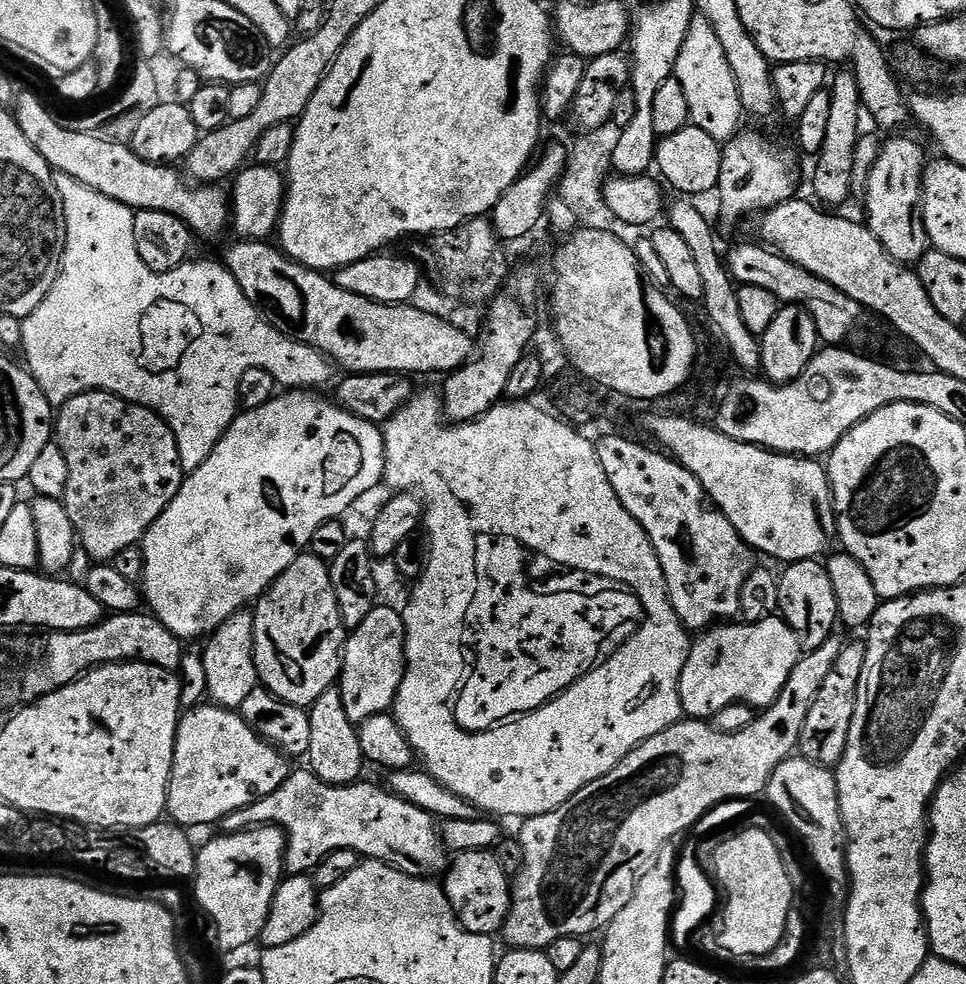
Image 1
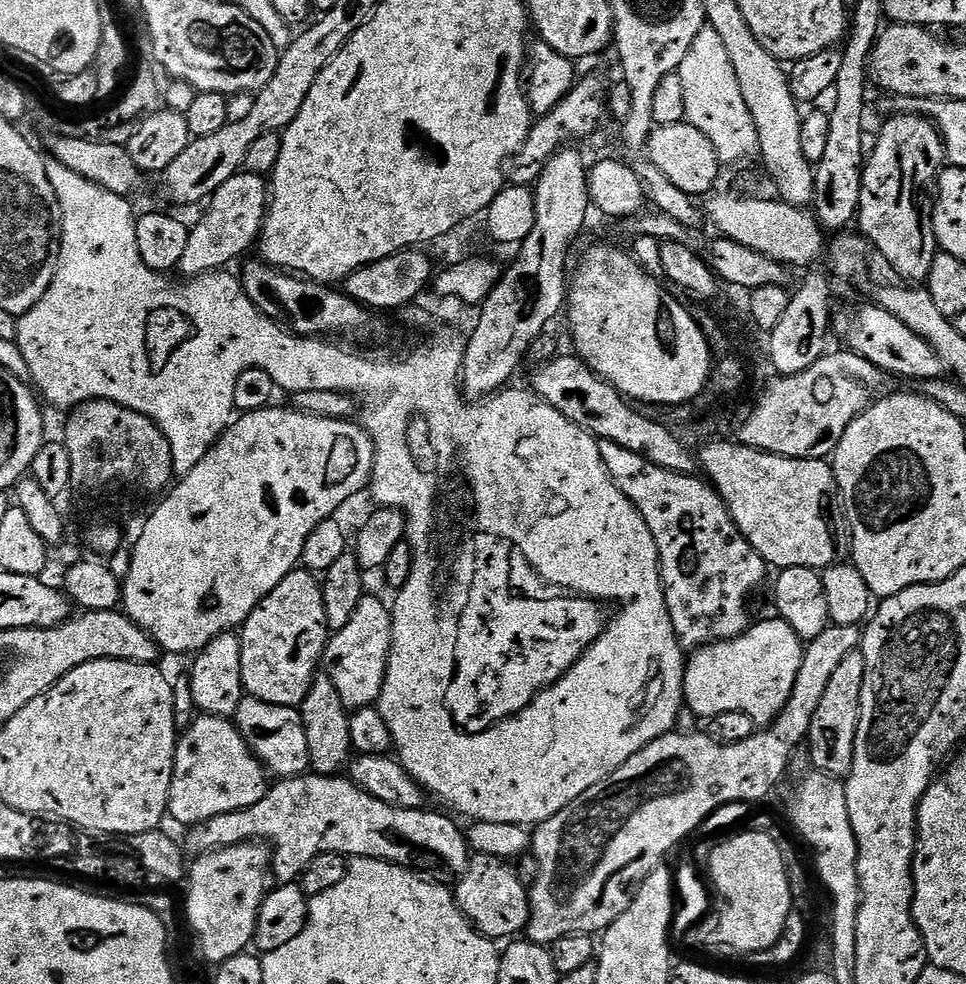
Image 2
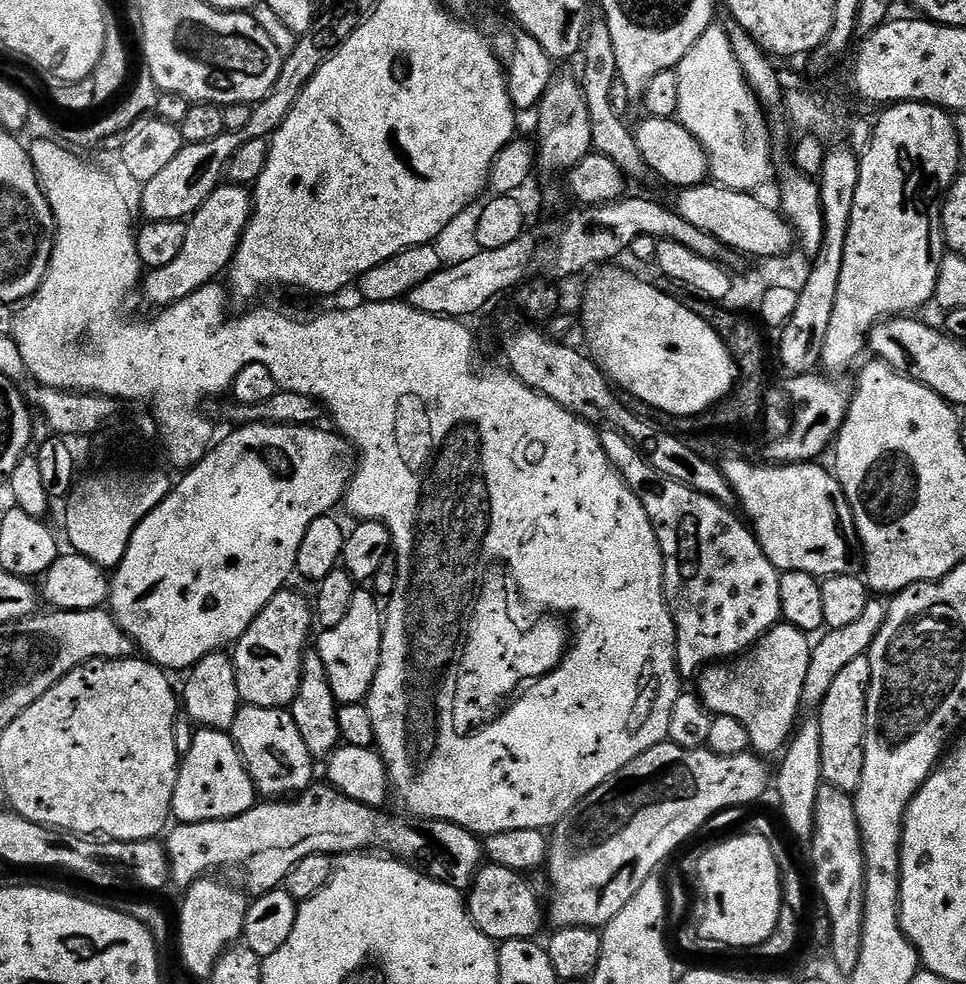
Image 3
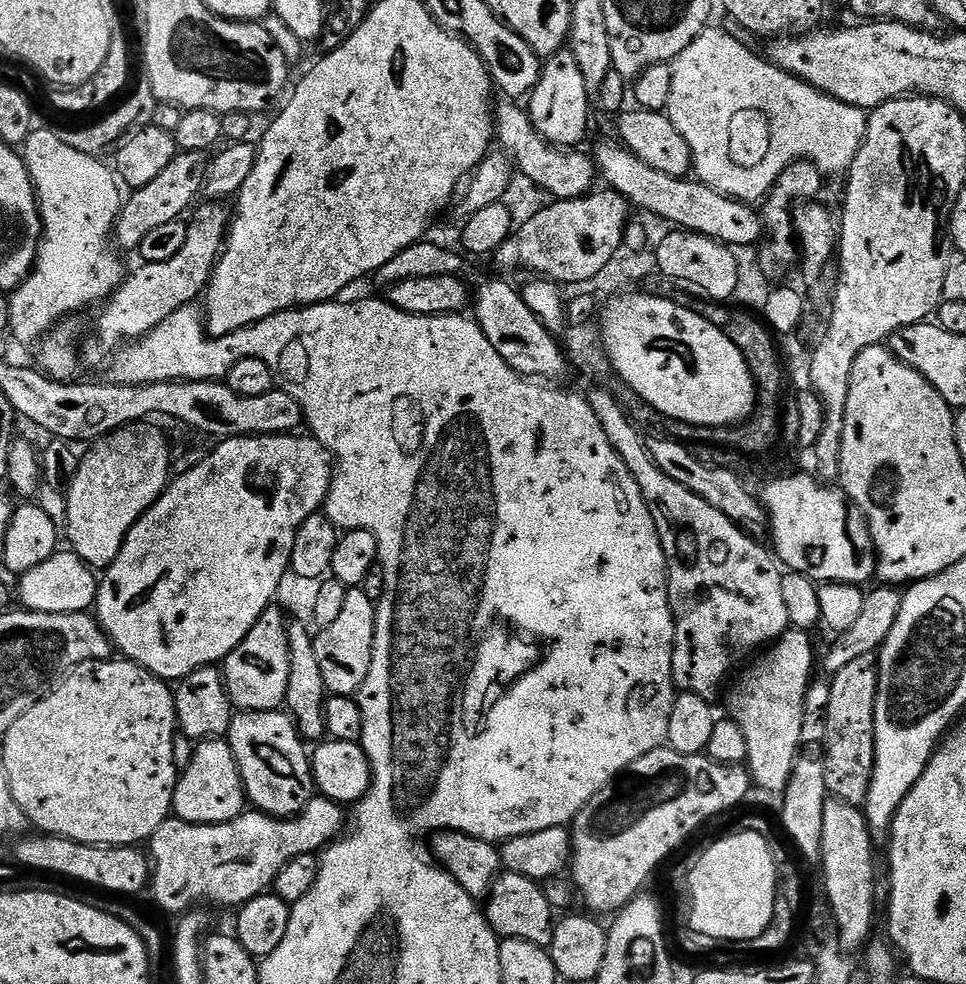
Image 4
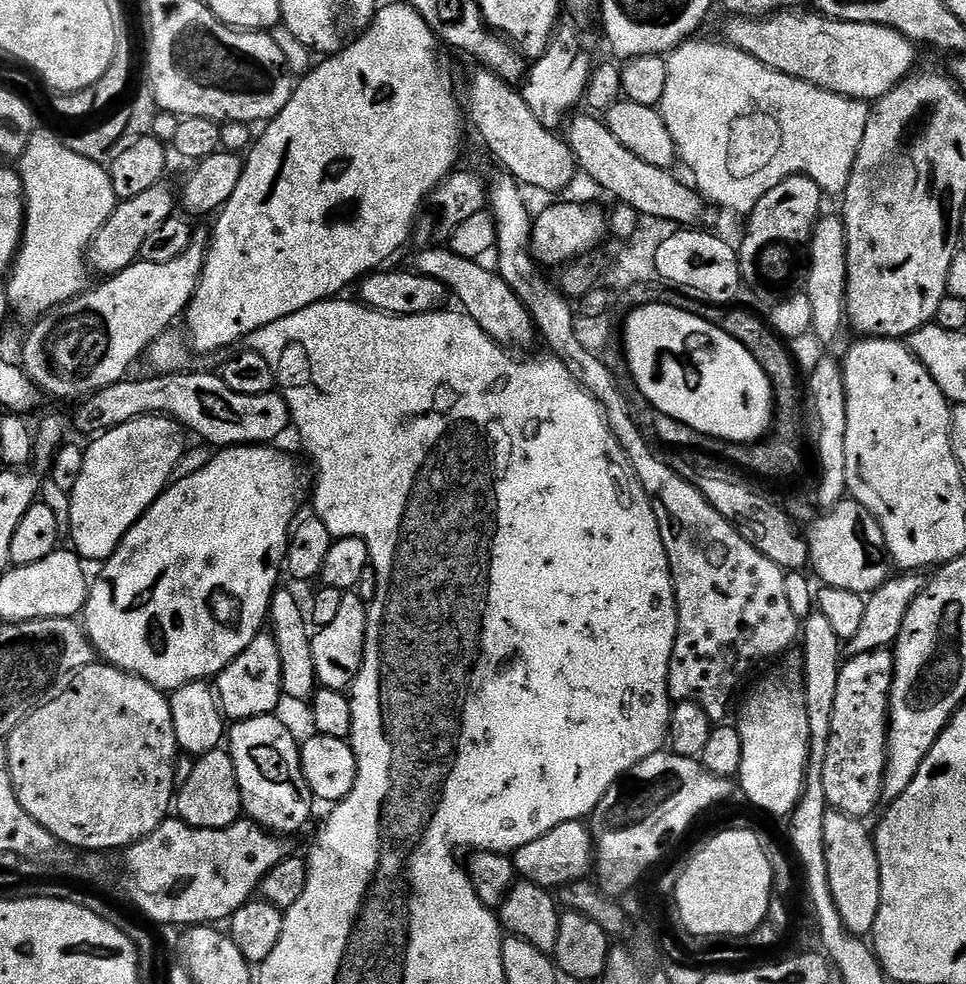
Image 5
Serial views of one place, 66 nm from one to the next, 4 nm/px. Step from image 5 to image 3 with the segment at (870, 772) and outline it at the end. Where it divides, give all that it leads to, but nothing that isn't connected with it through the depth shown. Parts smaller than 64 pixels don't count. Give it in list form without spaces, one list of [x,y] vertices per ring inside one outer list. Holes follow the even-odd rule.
[[[859,656],[838,673],[838,678],[834,678],[830,690],[826,690],[826,698],[818,705],[822,748],[820,775],[823,783],[849,794],[855,793],[856,784],[862,776],[866,698],[869,686],[870,662],[867,656]]]

